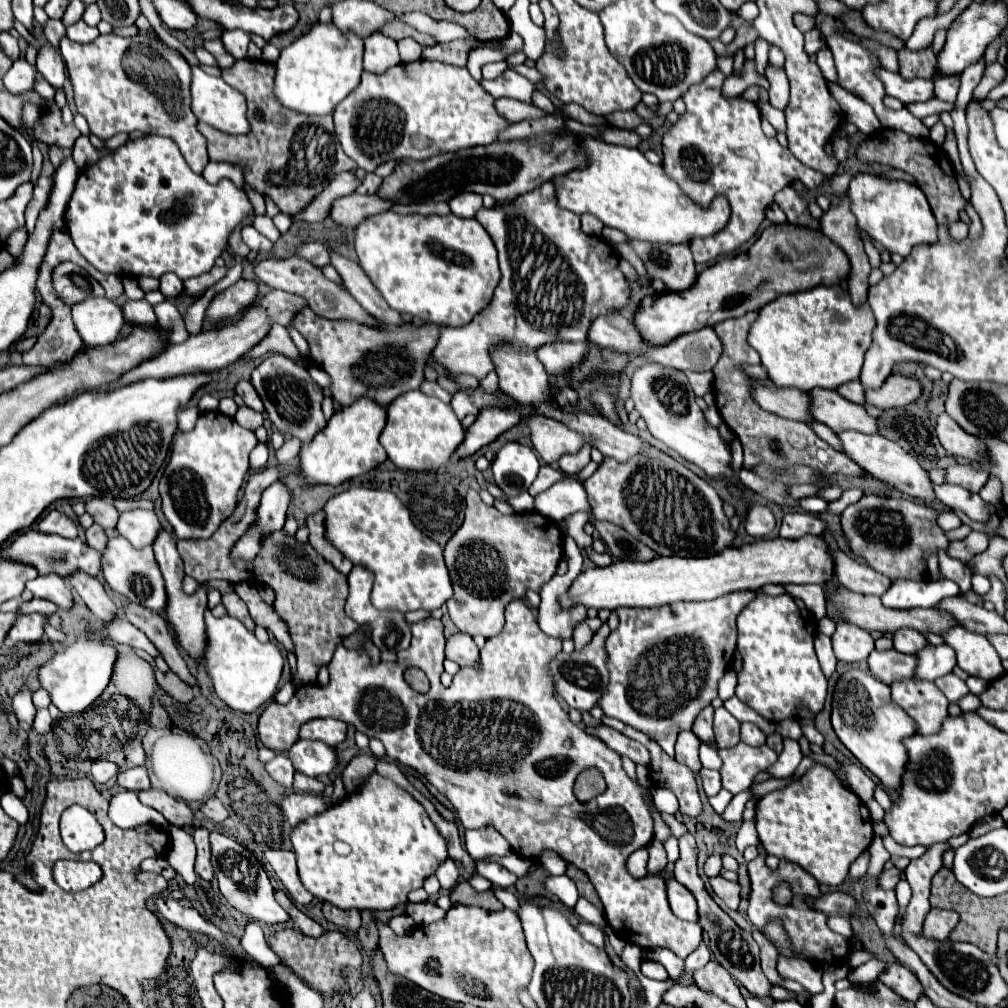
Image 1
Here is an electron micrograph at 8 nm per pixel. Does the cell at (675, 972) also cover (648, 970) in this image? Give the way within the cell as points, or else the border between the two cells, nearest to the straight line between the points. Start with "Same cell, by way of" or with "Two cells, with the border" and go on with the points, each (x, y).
Two cells, with the border (643, 959), (654, 960), (662, 964), (669, 977)

